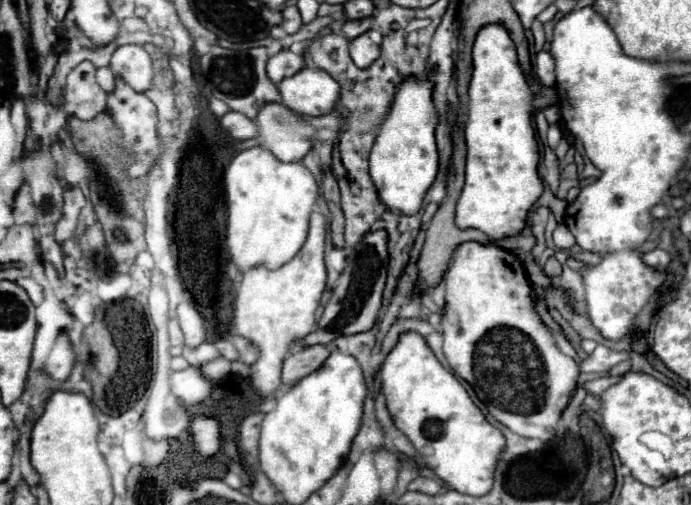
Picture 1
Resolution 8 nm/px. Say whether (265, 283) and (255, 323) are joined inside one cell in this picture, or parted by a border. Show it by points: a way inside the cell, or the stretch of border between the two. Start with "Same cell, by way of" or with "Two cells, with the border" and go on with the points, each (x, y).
Same cell, by way of (259, 303)

